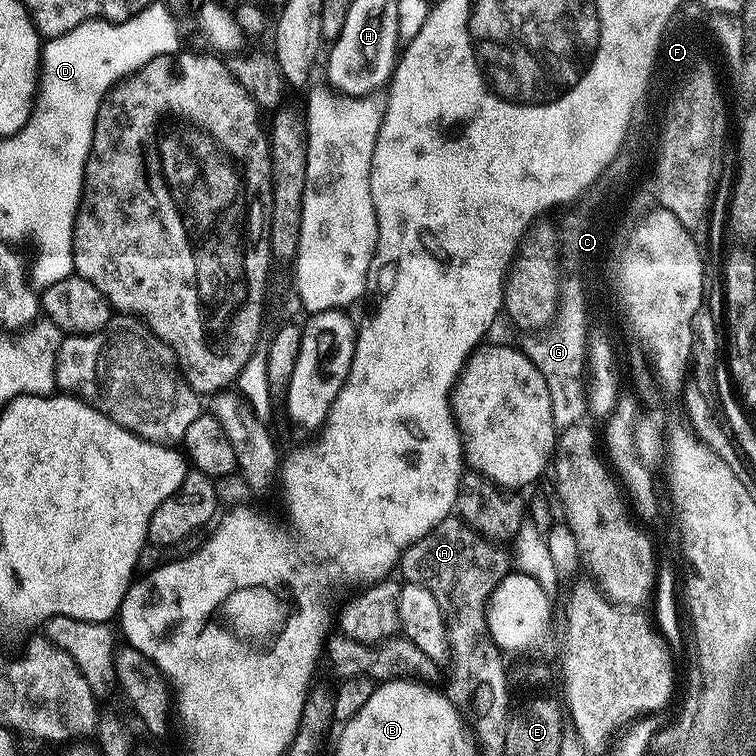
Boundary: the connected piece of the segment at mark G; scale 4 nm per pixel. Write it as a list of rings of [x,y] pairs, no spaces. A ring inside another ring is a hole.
[[[570,291],[562,292],[550,323],[539,330],[529,331],[522,343],[523,352],[528,355],[530,362],[534,362],[534,366],[538,366],[542,378],[546,378],[546,390],[550,390],[550,414],[554,414],[557,430],[581,423],[588,412],[588,401],[584,397],[590,335],[588,323],[590,317],[586,303]]]

